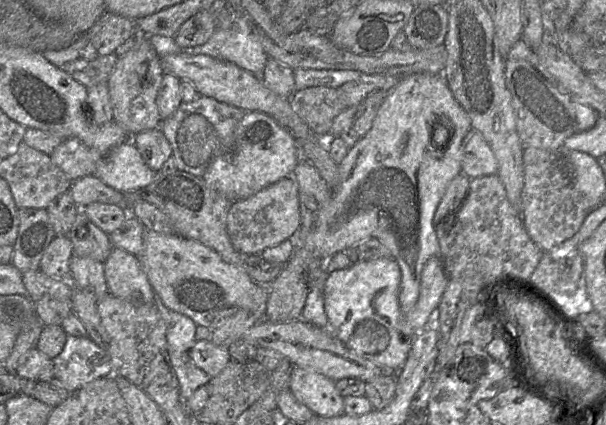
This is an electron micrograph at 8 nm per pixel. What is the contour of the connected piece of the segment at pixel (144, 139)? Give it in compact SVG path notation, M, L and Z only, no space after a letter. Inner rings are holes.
M159 128L132 135L129 141L135 145L144 163L155 172L172 155L171 146Z

